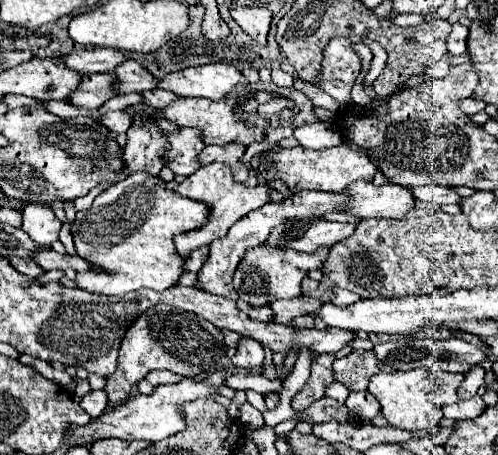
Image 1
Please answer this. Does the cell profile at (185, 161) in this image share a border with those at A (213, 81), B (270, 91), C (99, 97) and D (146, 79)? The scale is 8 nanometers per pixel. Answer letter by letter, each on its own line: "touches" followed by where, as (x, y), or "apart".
A: apart
B: touches (198, 131)
C: apart
D: apart

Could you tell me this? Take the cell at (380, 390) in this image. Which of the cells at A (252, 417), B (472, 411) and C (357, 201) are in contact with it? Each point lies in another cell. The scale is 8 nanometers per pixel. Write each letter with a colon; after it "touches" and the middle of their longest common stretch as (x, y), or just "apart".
A: apart
B: touches (445, 405)
C: apart

